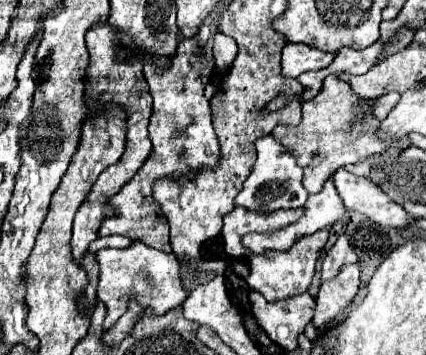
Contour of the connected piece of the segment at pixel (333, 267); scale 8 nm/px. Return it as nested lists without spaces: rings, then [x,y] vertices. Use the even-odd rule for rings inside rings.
[[[341,234],[335,242],[335,246],[323,256],[323,268],[321,268],[321,278],[323,280],[329,280],[329,278],[335,278],[341,270],[341,266],[347,266],[347,264],[353,264],[357,262],[357,254],[353,252],[351,244],[349,244],[349,238],[345,234]]]

